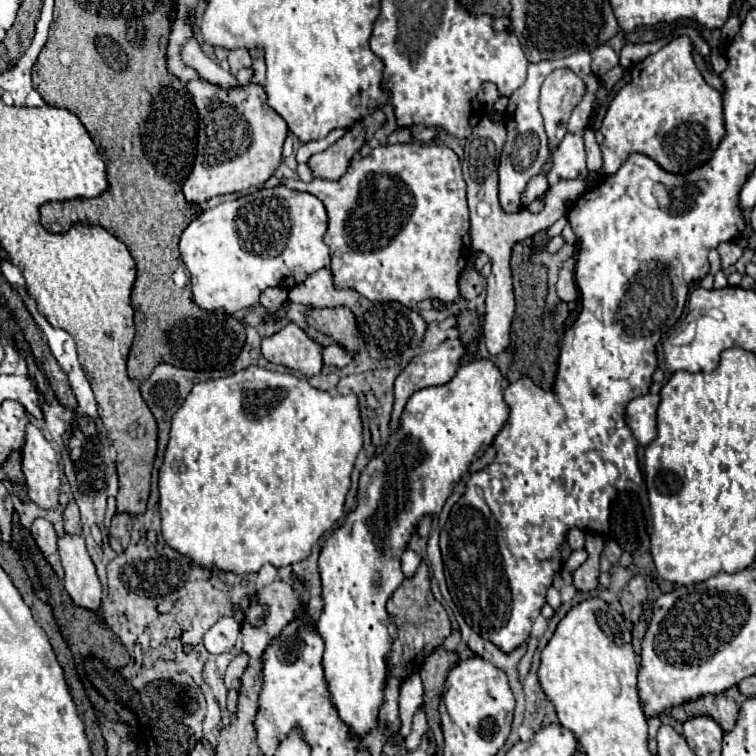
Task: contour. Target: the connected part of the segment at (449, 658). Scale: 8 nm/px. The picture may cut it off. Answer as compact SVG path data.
M437 647L423 663L419 675L425 689L425 713L429 719L431 729L431 741L435 741L437 749L443 747L443 733L439 725L439 703L443 695L443 683L447 679L449 669L459 661L459 653L447 651L443 647Z

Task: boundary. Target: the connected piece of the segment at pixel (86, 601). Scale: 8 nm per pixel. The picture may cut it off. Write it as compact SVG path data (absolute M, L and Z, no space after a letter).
M65 533L59 537L57 545L61 565L65 569L65 589L71 595L73 603L97 611L101 603L101 583L95 573L95 565L85 549L85 539L81 535Z

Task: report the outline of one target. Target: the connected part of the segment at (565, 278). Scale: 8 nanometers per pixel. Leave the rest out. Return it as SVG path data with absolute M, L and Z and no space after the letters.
M567 259L561 273L559 273L559 281L557 281L557 295L561 301L571 303L577 301L579 293L577 293L577 285L575 285L575 259Z

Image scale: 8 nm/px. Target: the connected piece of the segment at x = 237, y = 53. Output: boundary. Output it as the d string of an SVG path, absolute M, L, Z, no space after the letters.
M231 49L229 51L229 65L231 65L231 73L235 75L241 67L251 67L251 57L247 49Z

